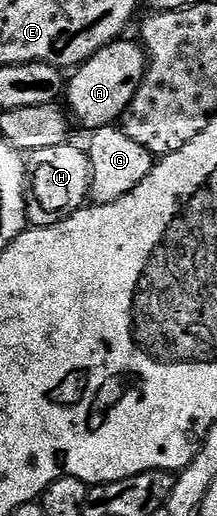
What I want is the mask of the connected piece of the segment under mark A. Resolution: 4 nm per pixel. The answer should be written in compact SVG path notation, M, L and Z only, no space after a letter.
M121 37L98 49L94 57L71 72L72 79L70 75L66 83L66 107L71 118L88 127L89 132L94 132L99 127L113 126L123 116L138 85L144 79L144 70L148 68L146 51L139 42L136 43L131 43L128 37Z

